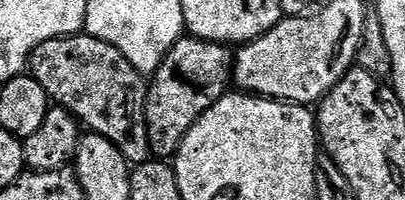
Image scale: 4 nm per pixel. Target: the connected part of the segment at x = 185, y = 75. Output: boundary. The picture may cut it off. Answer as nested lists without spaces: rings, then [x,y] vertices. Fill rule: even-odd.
[[[183,37],[172,45],[148,83],[146,92],[146,129],[151,156],[166,161],[178,154],[178,147],[184,141],[188,129],[207,111],[216,100],[228,91],[228,80],[232,75],[232,51],[227,44],[210,43],[206,39]]]

